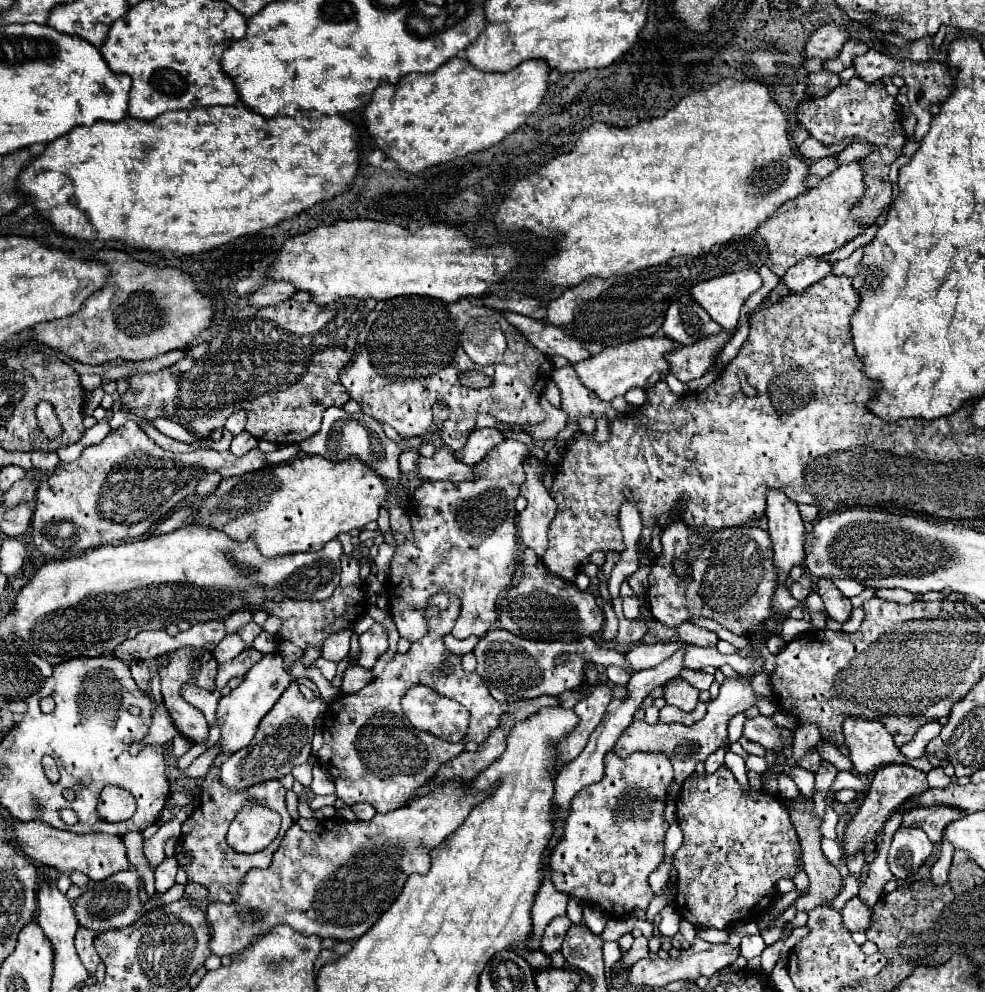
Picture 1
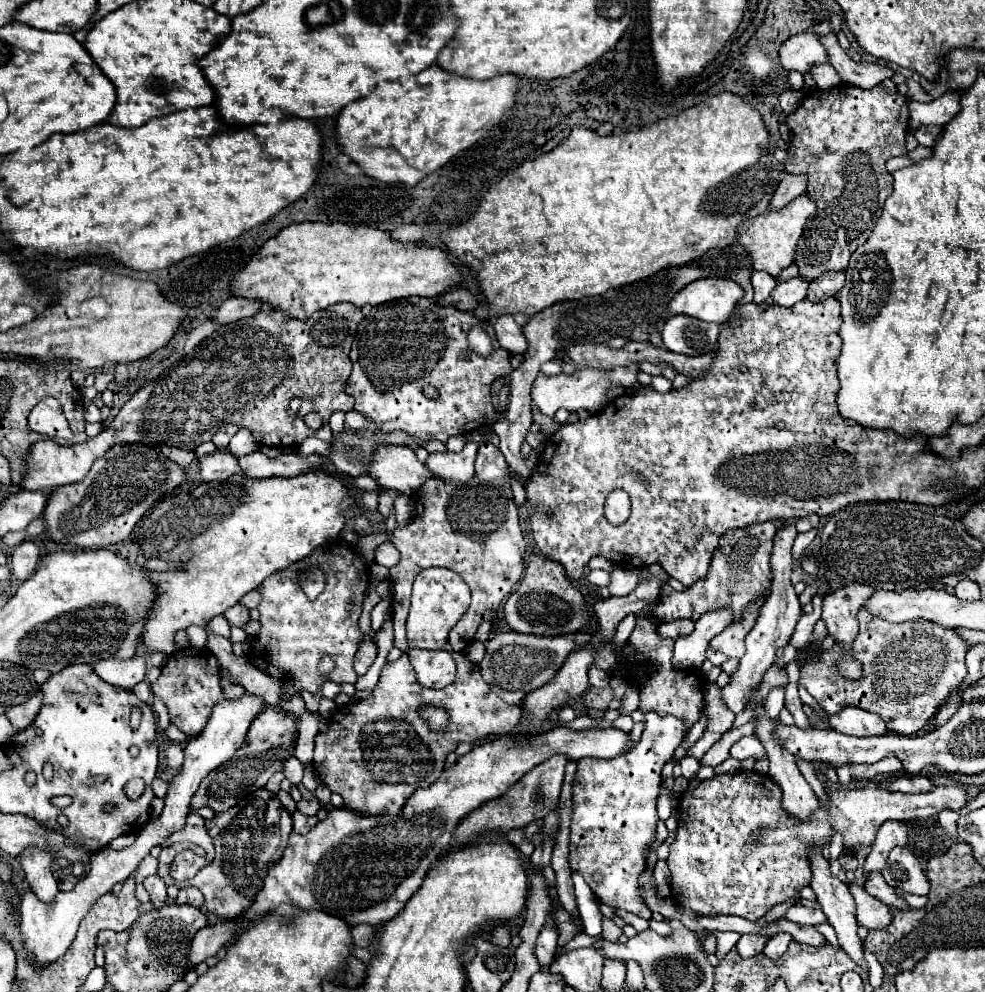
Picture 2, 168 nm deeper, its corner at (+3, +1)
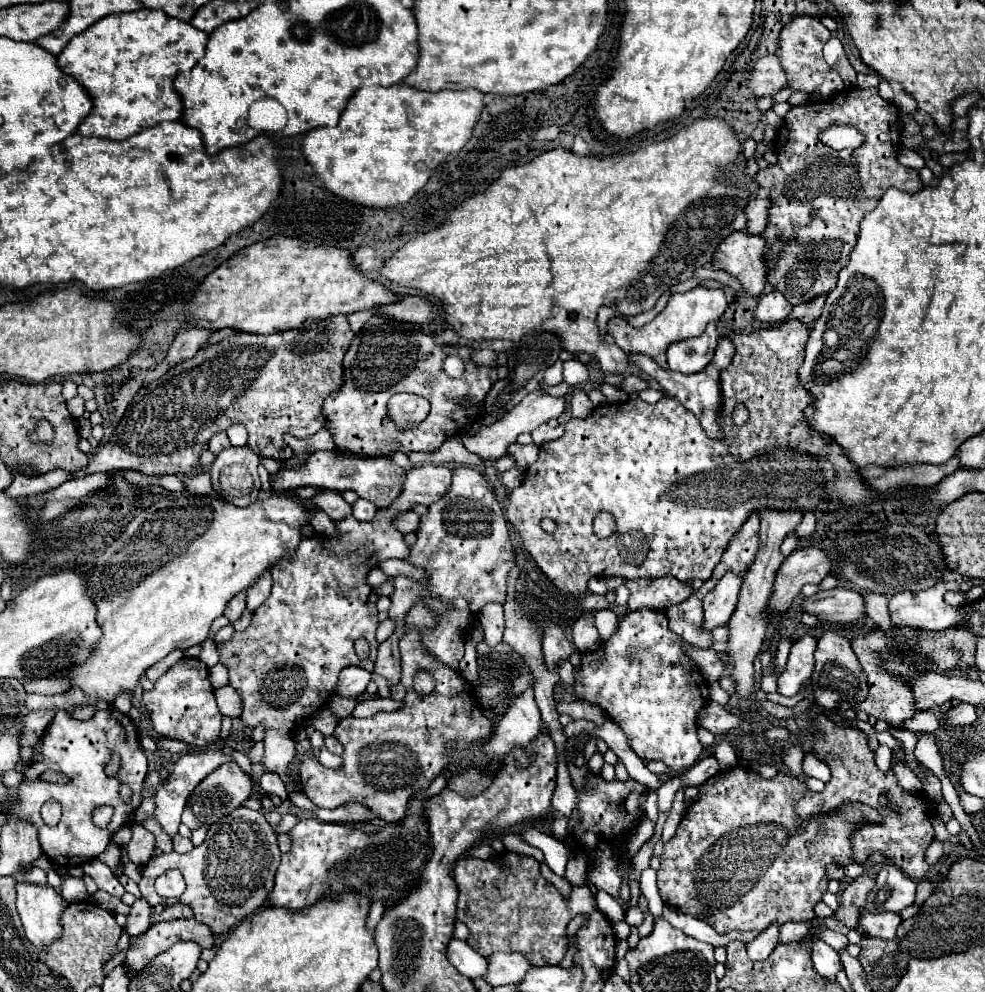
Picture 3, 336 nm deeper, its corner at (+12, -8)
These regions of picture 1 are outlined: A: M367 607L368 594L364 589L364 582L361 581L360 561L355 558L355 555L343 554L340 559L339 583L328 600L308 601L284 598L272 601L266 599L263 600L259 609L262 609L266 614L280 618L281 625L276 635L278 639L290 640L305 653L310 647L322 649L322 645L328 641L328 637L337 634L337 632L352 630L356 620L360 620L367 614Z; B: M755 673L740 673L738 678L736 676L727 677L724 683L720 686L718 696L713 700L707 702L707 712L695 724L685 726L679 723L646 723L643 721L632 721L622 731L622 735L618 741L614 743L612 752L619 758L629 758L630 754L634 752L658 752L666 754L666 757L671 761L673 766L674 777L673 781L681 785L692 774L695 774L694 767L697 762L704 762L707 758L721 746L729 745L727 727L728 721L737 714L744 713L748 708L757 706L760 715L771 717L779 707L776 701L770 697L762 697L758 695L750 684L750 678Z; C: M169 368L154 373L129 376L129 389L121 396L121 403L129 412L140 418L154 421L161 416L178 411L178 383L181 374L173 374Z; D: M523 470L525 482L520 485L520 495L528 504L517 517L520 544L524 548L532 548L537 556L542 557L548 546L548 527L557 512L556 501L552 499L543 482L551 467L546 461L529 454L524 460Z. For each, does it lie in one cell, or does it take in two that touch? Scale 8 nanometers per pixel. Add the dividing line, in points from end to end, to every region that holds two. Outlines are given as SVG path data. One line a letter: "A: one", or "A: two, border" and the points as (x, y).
A: one
B: one
C: one
D: one

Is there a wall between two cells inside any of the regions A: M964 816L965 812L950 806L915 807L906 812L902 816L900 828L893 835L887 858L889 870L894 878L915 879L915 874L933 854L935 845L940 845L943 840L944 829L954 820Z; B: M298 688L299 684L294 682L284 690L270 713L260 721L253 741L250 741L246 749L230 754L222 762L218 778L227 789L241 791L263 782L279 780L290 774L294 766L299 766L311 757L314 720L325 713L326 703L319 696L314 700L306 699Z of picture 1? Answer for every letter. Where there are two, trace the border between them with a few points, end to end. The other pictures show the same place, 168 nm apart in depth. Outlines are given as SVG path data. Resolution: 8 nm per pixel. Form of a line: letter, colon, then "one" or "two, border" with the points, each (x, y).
A: two, border (900, 827), (920, 828), (934, 845)
B: one

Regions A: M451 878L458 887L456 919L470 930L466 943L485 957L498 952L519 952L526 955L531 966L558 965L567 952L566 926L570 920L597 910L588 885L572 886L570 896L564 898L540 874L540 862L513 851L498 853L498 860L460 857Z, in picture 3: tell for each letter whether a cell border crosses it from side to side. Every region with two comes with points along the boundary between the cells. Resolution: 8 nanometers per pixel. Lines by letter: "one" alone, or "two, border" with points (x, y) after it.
A: one

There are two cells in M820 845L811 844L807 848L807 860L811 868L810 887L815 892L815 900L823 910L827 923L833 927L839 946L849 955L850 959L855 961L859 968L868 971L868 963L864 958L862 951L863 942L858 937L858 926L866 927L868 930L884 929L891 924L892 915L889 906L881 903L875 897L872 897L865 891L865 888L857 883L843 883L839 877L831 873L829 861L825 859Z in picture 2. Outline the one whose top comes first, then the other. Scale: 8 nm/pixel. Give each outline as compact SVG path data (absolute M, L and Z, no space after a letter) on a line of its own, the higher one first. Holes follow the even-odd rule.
M811 844L807 848L807 860L811 868L811 884L810 887L815 892L815 900L823 910L825 917L827 918L827 923L833 927L836 937L839 941L839 946L849 955L850 959L855 961L856 965L859 965L859 968L865 969L868 971L868 963L864 958L862 951L863 942L858 937L858 925L856 920L856 905L851 895L848 884L843 883L839 877L835 877L831 873L831 867L829 861L825 859L823 853L821 853L822 848L820 845Z
M850 882L848 889L855 901L858 926L861 925L868 930L878 930L891 924L892 915L889 906L869 895L865 888L857 883Z

